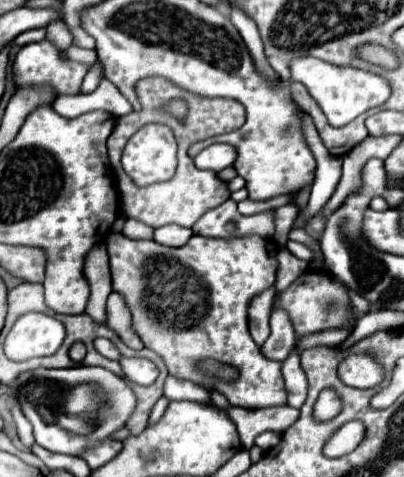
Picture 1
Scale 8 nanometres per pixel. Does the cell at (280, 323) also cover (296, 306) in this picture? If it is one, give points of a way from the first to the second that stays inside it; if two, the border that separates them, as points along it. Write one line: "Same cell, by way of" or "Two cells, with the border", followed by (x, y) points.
Two cells, with the border (276, 306), (287, 311), (287, 314), (291, 319), (292, 325), (294, 326), (297, 336)

